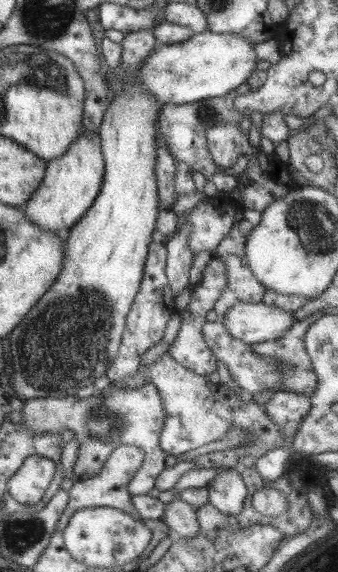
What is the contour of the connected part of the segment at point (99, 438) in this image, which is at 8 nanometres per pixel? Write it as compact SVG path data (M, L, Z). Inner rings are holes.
M151 383L143 384L139 388L112 390L108 394L99 393L88 398L78 398L78 396L66 396L60 399L34 398L26 400L23 404L21 412L24 421L21 425L30 429L34 434L62 434L64 429L74 433L80 449L78 460L73 467L75 480L84 480L99 475L108 457L120 445L138 447L144 453L145 459L128 485L128 492L132 496L150 494L150 490L155 488L156 479L161 471L174 467L182 459L191 461L206 453L236 449L239 445L245 445L245 430L234 427L223 439L187 452L183 457L166 454L160 448L159 439L165 423L165 410L156 386Z

